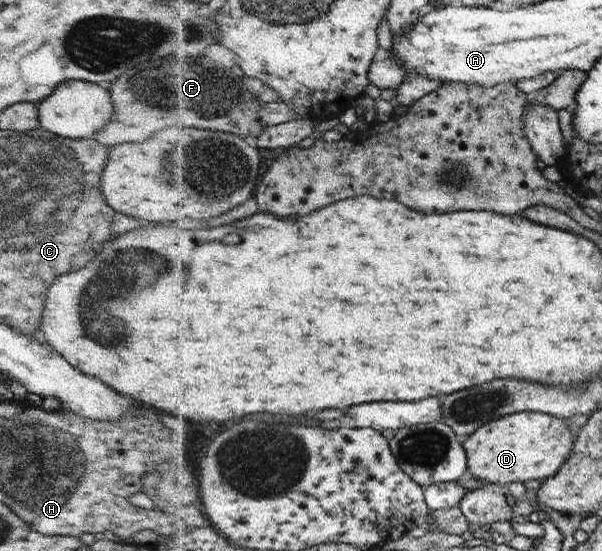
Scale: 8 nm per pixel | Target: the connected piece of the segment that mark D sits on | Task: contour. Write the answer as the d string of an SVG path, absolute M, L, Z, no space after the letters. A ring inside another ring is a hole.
M516 412L483 424L479 432L463 443L467 453L468 476L489 484L544 480L557 474L566 464L573 448L573 434L565 422L544 412Z

